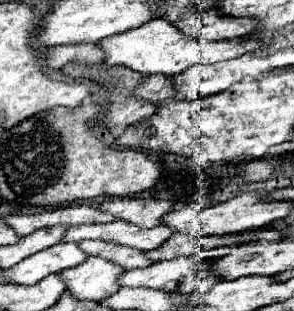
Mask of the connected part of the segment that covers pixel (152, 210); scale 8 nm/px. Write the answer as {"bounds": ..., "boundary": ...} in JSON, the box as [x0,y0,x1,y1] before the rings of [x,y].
{"bounds":[99,198,175,228],"boundary":[[[111,198],[105,200],[99,208],[109,214],[133,222],[141,228],[153,228],[161,224],[161,218],[173,210],[175,202],[159,200],[159,198]]]}

